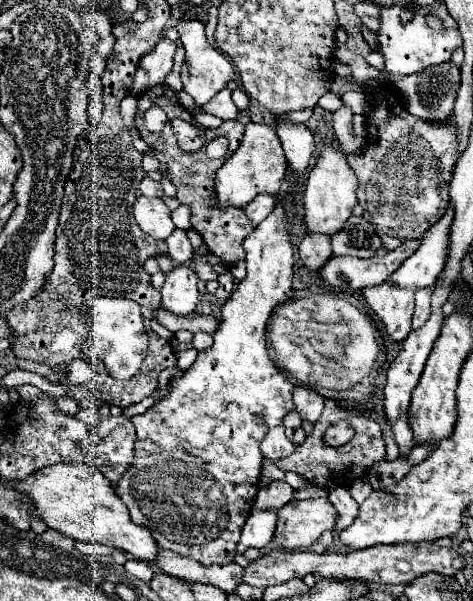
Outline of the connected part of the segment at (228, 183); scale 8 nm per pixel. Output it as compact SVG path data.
M249 122L245 126L245 134L243 134L243 140L241 140L241 146L217 170L215 192L217 192L219 206L245 208L245 204L255 200L255 196L259 196L261 192L267 192L267 194L275 196L279 192L281 180L285 176L285 168L287 168L287 158L283 154L281 140L279 140L275 128L267 126L267 124Z

